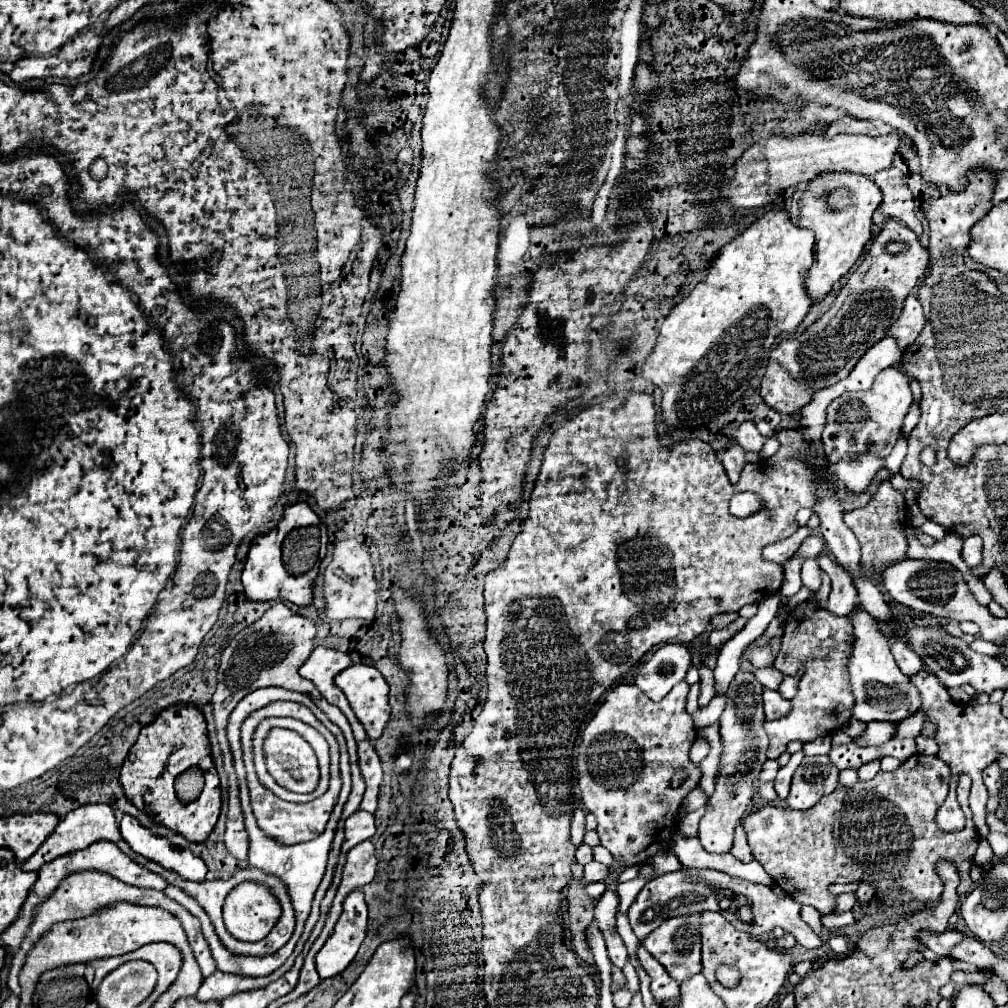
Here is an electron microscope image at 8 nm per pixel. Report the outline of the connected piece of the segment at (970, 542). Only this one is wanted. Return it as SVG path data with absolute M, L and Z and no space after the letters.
M974 534L974 536L964 540L962 556L964 556L964 562L970 568L978 568L980 566L980 562L982 562L982 542L980 542L980 536Z

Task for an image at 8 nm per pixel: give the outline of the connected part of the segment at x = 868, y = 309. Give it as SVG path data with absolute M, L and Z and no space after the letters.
M886 220L882 230L872 240L870 250L864 256L864 260L860 262L860 266L848 276L846 284L840 288L830 310L822 318L818 318L812 326L808 326L806 332L802 332L796 338L782 340L772 350L772 354L768 358L766 374L760 384L760 396L764 398L764 402L770 408L778 410L780 414L794 414L796 410L802 410L802 406L810 402L810 398L816 390L826 388L826 386L842 380L844 376L848 376L848 372L854 368L858 358L872 344L876 344L880 340L880 336L886 334L886 328L890 326L892 318L900 312L904 298L914 288L918 288L920 280L926 276L926 270L928 270L928 250L920 246L918 236L904 224L900 224L896 220Z

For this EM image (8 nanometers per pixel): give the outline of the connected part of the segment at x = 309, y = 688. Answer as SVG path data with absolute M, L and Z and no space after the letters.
M276 602L260 620L256 620L254 624L250 624L248 628L244 628L242 632L238 632L228 648L222 652L222 662L220 662L220 670L218 670L218 688L212 696L212 716L214 716L214 724L216 724L216 732L218 732L218 742L220 742L220 748L222 748L222 758L224 758L224 770L228 774L228 784L230 784L230 790L228 790L228 816L226 816L226 832L224 832L224 844L226 844L226 850L236 858L236 860L246 860L246 830L244 830L244 818L242 818L242 810L240 810L240 800L238 800L238 782L236 782L236 774L234 774L234 768L232 768L232 754L230 754L230 746L228 746L228 740L226 740L226 720L230 716L230 712L234 710L234 706L246 696L250 694L252 690L256 688L264 688L264 686L280 686L280 688L288 688L288 690L294 690L294 692L304 692L308 694L314 704L330 718L330 720L336 720L336 724L340 726L340 730L344 732L344 738L348 742L348 754L350 754L350 768L352 768L352 792L348 796L348 802L344 804L344 812L342 812L342 818L338 822L338 828L336 828L336 834L334 834L334 842L332 842L332 854L328 858L328 870L324 874L324 882L320 884L320 888L316 890L316 898L312 902L312 912L308 916L308 922L304 924L304 932L300 936L300 942L296 944L296 950L292 952L292 958L296 958L306 942L306 938L310 936L310 930L314 928L316 920L318 920L318 906L320 906L320 900L326 892L326 888L330 886L332 882L332 874L334 874L334 866L338 862L338 854L340 854L340 844L344 840L344 822L350 814L354 814L358 808L360 808L360 802L362 802L362 796L364 796L364 780L362 780L362 774L360 774L360 768L358 768L358 756L356 756L356 740L352 736L352 730L350 730L350 724L346 720L346 716L332 704L328 704L320 692L316 690L316 686L310 682L310 680L304 680L300 674L298 674L298 668L304 664L304 658L310 656L312 652L312 638L316 636L316 628L310 620L294 614L286 604L282 602Z

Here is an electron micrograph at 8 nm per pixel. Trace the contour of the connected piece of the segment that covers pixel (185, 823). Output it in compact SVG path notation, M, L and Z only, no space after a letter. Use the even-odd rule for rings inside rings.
M174 704L162 710L152 724L140 730L136 744L130 748L128 758L122 764L120 784L124 788L128 802L132 802L138 810L146 814L150 812L156 814L152 816L154 822L160 822L164 828L182 834L190 842L204 842L212 832L212 828L216 826L222 800L218 788L218 774L210 758L206 722L202 718L202 712L190 704ZM182 802L192 802L192 804L182 804Z

